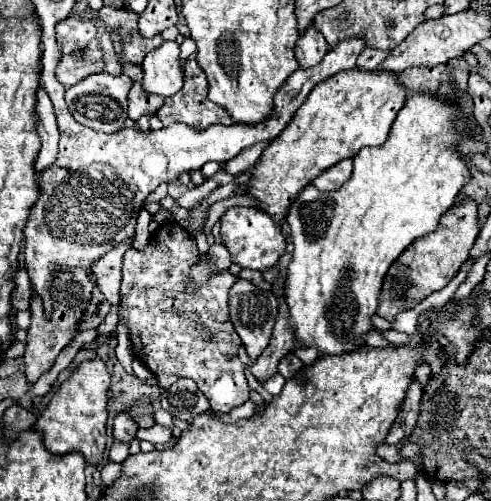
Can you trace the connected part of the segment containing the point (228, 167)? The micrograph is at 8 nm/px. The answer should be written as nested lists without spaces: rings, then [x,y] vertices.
[[[259,143],[259,145],[249,147],[249,151],[241,151],[235,159],[231,159],[231,161],[225,163],[223,171],[229,173],[229,175],[239,175],[239,173],[251,169],[259,161],[259,157],[265,151],[265,147],[267,147],[267,143]]]

